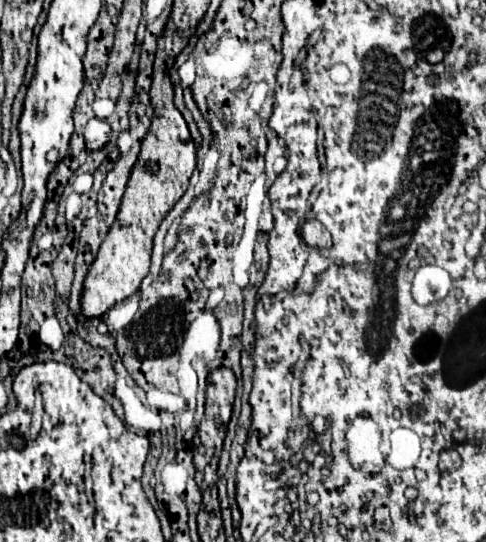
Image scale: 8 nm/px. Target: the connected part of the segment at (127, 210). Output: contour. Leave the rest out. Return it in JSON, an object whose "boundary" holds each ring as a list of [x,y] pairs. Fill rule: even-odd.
{"boundary":[[[155,62],[151,78],[151,128],[141,140],[141,152],[129,174],[117,218],[111,224],[105,240],[101,242],[99,252],[83,280],[81,314],[87,318],[103,316],[115,302],[121,302],[137,292],[141,280],[149,274],[153,236],[173,204],[185,194],[189,178],[197,166],[197,146],[189,134],[183,116],[173,106],[173,86],[167,78],[165,68],[157,68]]]}

